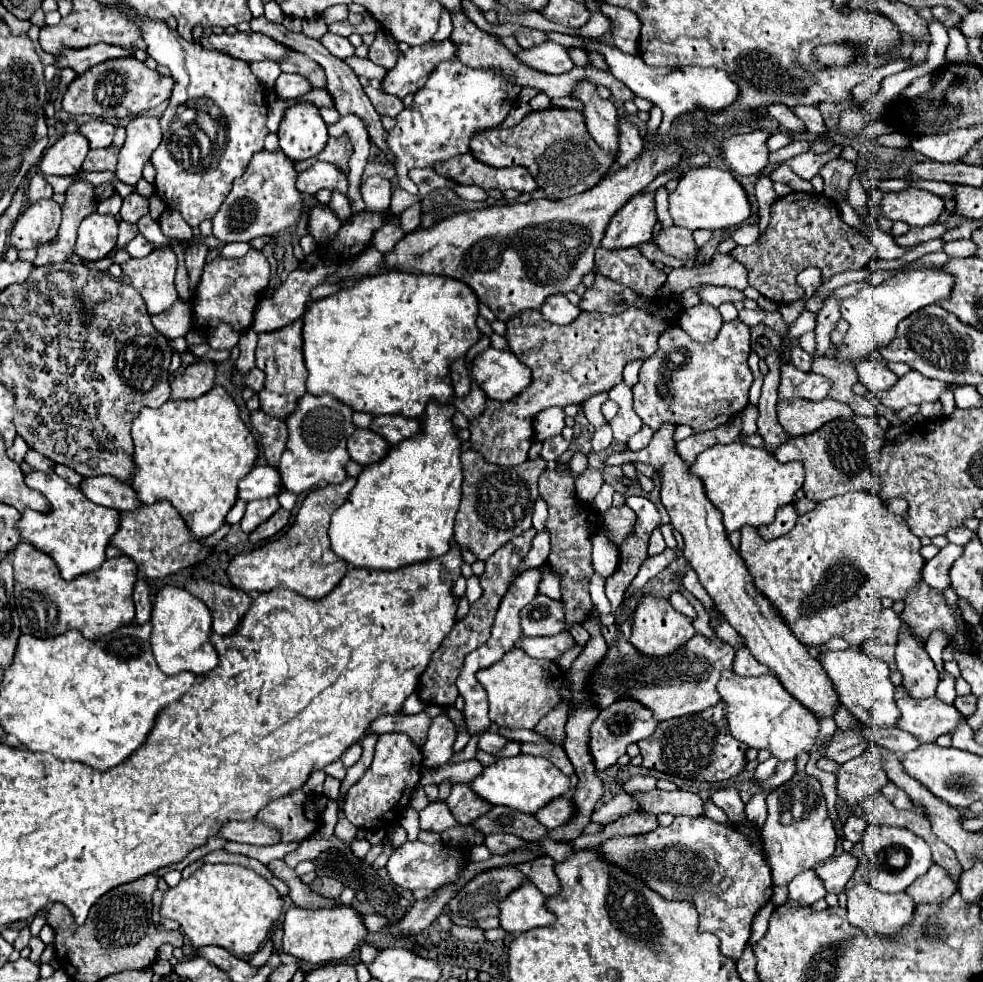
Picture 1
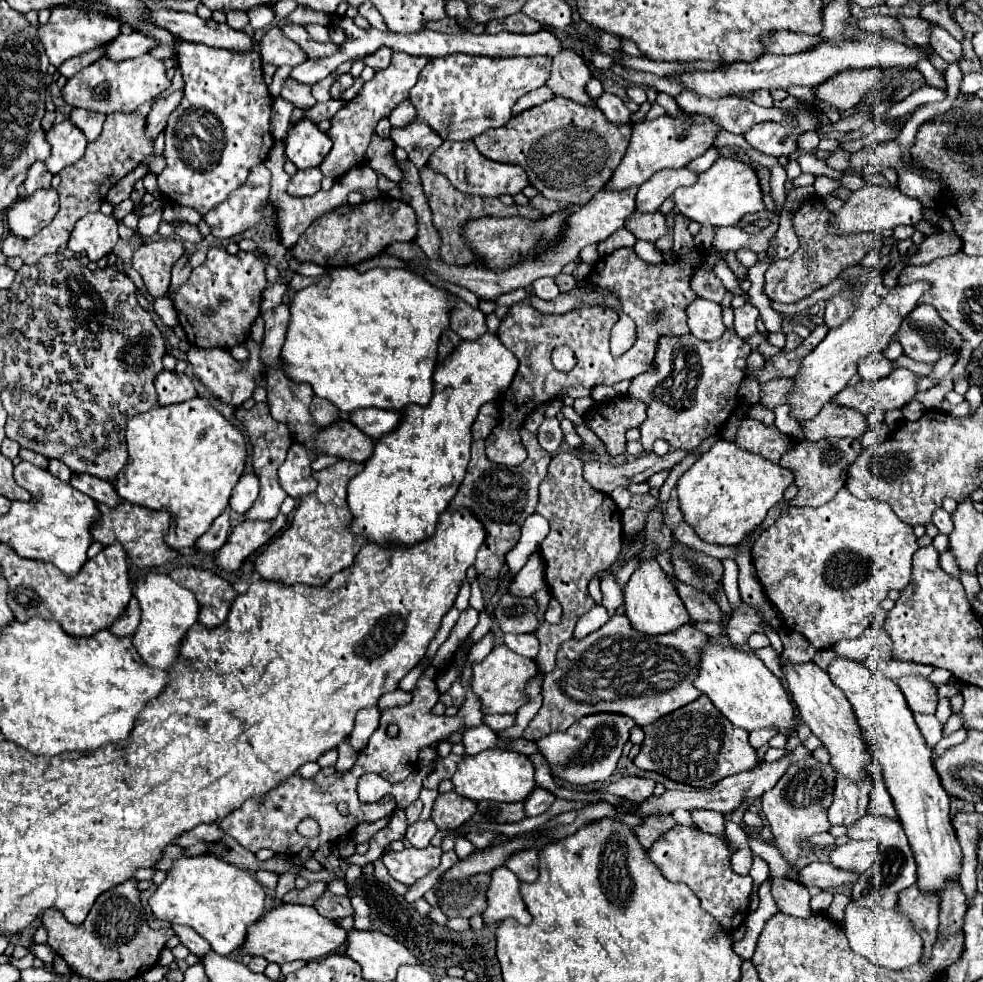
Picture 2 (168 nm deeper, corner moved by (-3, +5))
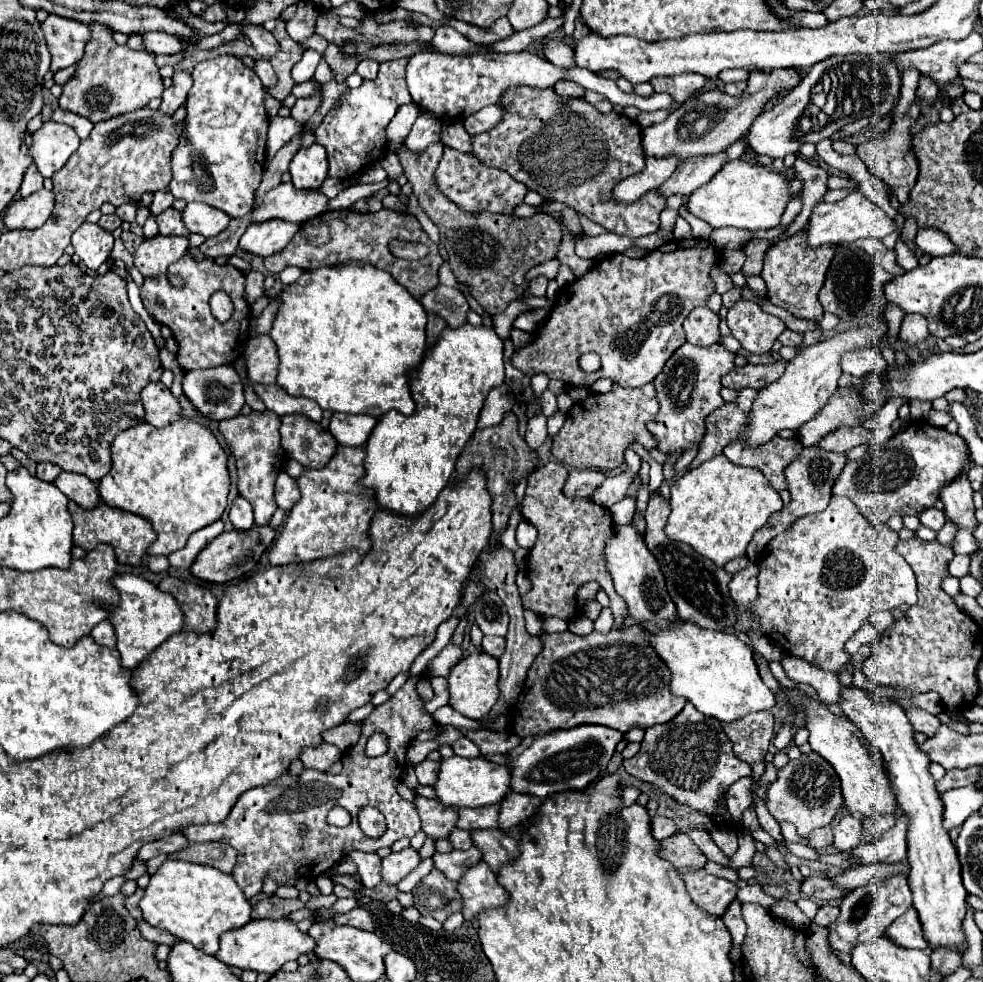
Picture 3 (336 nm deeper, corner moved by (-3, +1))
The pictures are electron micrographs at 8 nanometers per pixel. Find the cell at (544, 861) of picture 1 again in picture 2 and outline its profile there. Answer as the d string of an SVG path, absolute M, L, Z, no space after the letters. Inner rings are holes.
M522 850L506 860L510 868L522 882L534 882L538 876L538 850Z

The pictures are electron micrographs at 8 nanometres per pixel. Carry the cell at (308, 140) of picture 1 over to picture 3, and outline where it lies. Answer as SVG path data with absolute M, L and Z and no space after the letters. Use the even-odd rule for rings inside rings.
M318 144L310 148L300 148L290 162L292 184L298 190L318 190L328 176L326 150Z

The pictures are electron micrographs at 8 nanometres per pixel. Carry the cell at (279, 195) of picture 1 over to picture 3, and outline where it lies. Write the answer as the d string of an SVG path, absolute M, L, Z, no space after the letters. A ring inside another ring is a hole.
M188 202L182 210L182 220L190 232L202 234L206 238L220 234L230 222L228 214L224 216L222 210L206 206L204 202Z

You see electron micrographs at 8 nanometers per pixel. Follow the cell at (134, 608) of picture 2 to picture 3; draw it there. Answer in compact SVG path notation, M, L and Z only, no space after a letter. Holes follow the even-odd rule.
M108 620L96 624L96 626L92 628L90 636L92 636L94 642L100 644L100 646L106 646L106 648L114 648L114 646L116 646L116 634L114 634L114 628L112 628L112 624L110 624Z

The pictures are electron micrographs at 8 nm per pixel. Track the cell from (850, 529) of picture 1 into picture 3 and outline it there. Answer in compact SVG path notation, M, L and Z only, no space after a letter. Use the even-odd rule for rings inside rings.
M832 496L824 512L796 520L786 532L776 536L764 548L760 556L756 598L760 632L764 632L764 636L788 654L802 658L816 668L840 672L850 660L848 652L844 652L844 644L856 628L868 620L880 634L879 628L889 628L894 623L890 610L900 608L902 604L916 604L916 578L906 560L894 550L896 544L898 534L894 530L886 524L868 522L848 498Z

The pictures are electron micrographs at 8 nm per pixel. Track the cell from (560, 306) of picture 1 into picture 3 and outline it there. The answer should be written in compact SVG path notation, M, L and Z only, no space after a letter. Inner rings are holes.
M536 276L530 280L530 288L528 292L532 296L544 296L546 294L546 286L548 286L548 278L546 276Z

